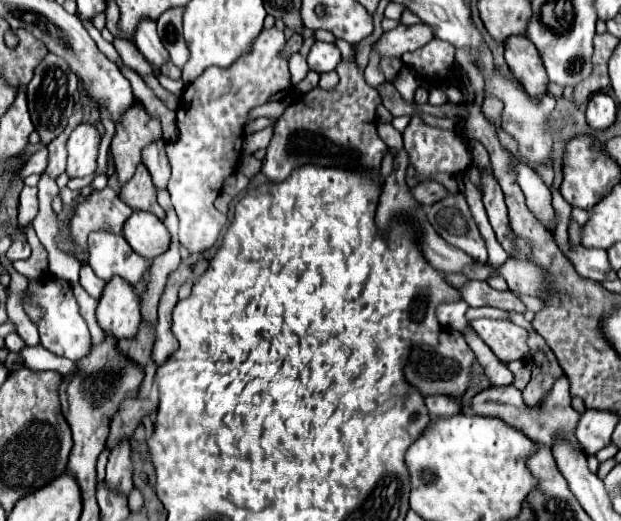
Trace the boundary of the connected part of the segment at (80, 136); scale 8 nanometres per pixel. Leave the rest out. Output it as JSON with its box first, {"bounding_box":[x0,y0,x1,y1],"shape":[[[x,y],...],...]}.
{"bounding_box":[67,125,101,177],"shape":[[[77,125],[67,141],[67,175],[73,177],[87,177],[93,175],[97,169],[97,149],[99,149],[101,135],[91,125]]]}

